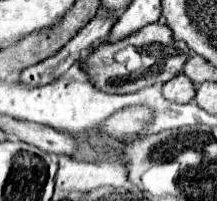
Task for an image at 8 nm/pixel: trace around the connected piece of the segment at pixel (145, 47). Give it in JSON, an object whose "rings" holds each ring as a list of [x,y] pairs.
{"rings":[[[150,23],[132,33],[132,37],[92,47],[92,51],[80,61],[80,69],[90,77],[96,89],[102,89],[106,93],[134,93],[152,85],[152,79],[170,81],[182,71],[188,57],[190,49],[184,41],[176,41],[172,37],[168,25]]]}

